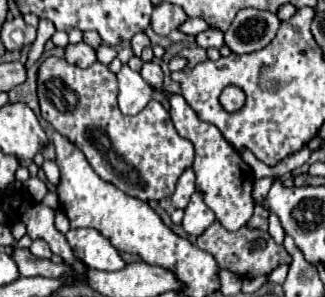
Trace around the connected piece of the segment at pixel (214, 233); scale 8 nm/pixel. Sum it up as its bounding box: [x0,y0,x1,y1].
[196,220,292,278]

